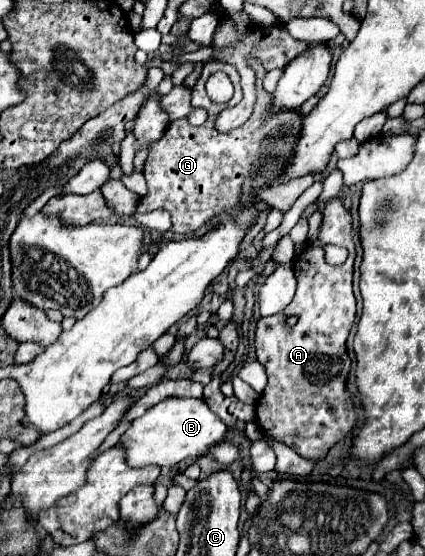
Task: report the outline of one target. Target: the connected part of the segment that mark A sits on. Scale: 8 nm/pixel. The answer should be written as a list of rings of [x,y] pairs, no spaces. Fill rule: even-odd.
[[[339,197],[325,203],[323,211],[323,223],[319,229],[319,241],[315,245],[305,243],[305,249],[293,259],[293,271],[297,277],[297,291],[293,301],[277,315],[263,317],[257,321],[255,331],[255,347],[257,347],[257,359],[267,369],[267,387],[261,393],[261,397],[255,403],[255,421],[261,425],[261,429],[271,435],[277,441],[283,441],[287,447],[297,451],[301,457],[311,461],[321,461],[327,457],[329,449],[339,443],[353,427],[355,427],[355,407],[351,403],[351,395],[345,387],[347,373],[351,367],[351,359],[347,355],[347,337],[355,319],[355,297],[351,289],[353,279],[353,261],[355,261],[355,241],[353,241],[353,219],[349,211],[343,207],[343,201]],[[323,245],[339,245],[349,249],[349,259],[335,267],[329,265],[323,257]],[[287,317],[299,317],[299,321],[289,327],[285,321]]]

